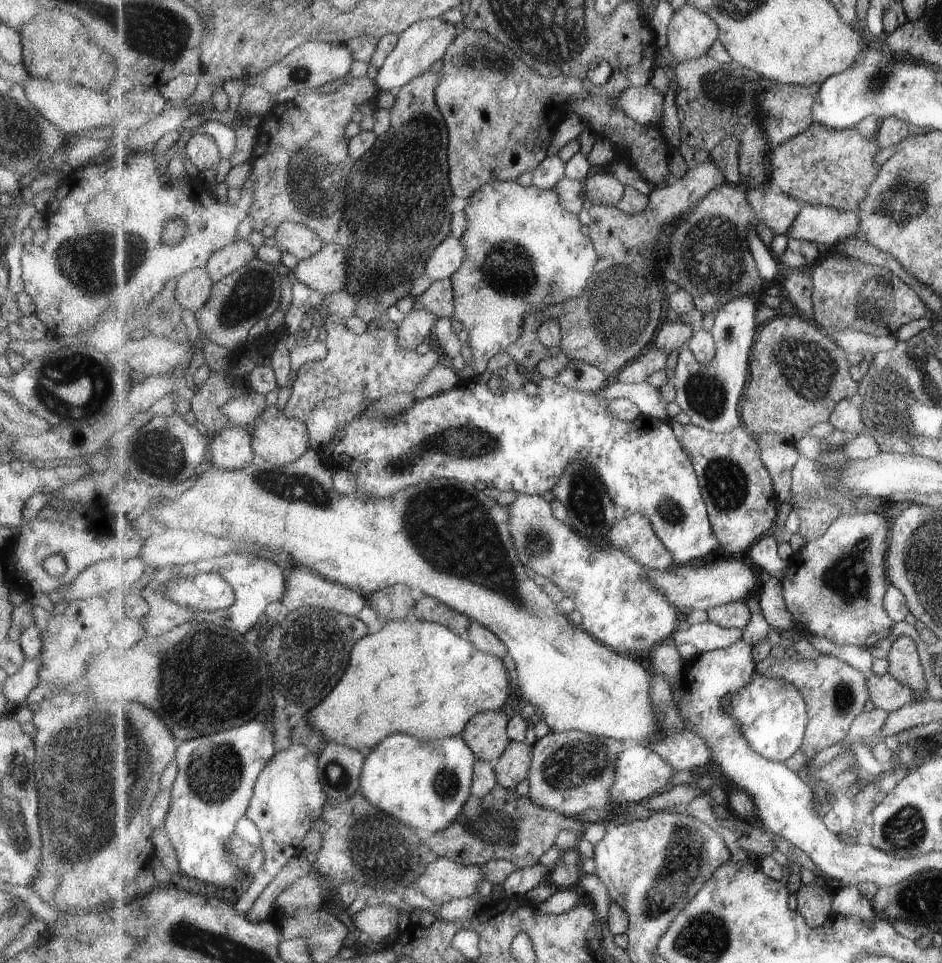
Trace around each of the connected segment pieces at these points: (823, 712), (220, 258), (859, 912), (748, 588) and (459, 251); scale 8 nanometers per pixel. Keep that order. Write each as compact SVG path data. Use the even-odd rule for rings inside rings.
M785 654L780 659L768 655L759 661L756 667L757 673L761 673L763 676L793 683L808 702L809 722L805 742L801 748L806 766L821 750L825 750L841 740L846 741L852 724L859 715L863 714L865 704L870 700L871 693L867 684L869 674L833 655L820 654L814 659L801 658L798 660L796 654L792 656Z
M246 240L235 241L233 244L215 251L210 256L206 266L211 278L218 282L222 278L242 269L246 264L257 258L257 247L249 244Z
M859 884L843 886L834 894L832 912L844 917L856 917L873 923L877 916L873 901L867 900L859 891Z
M727 557L707 566L695 568L693 564L675 564L671 569L660 571L657 569L648 572L648 580L664 593L665 598L684 614L690 609L709 610L733 601L745 601L757 592L757 574L753 564L746 557L738 559Z
M449 235L441 243L426 264L425 274L433 281L450 279L464 264L465 251L461 240Z

